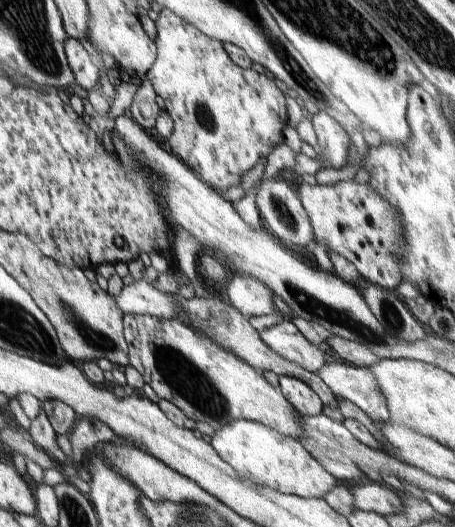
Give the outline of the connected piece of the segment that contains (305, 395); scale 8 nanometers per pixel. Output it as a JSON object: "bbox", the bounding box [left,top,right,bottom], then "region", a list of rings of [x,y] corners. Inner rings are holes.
{"bbox":[279,377,323,417],"region":[[[279,377],[279,389],[297,415],[317,417],[323,413],[321,397],[305,381],[295,377]]]}

